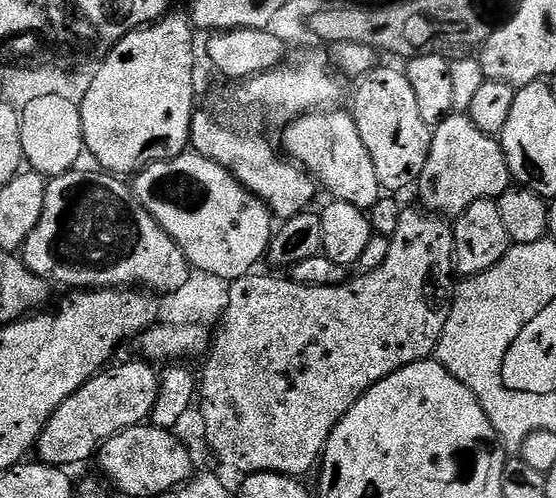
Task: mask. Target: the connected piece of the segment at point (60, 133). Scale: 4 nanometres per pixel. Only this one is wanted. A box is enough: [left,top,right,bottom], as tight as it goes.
[20,96,86,179]

